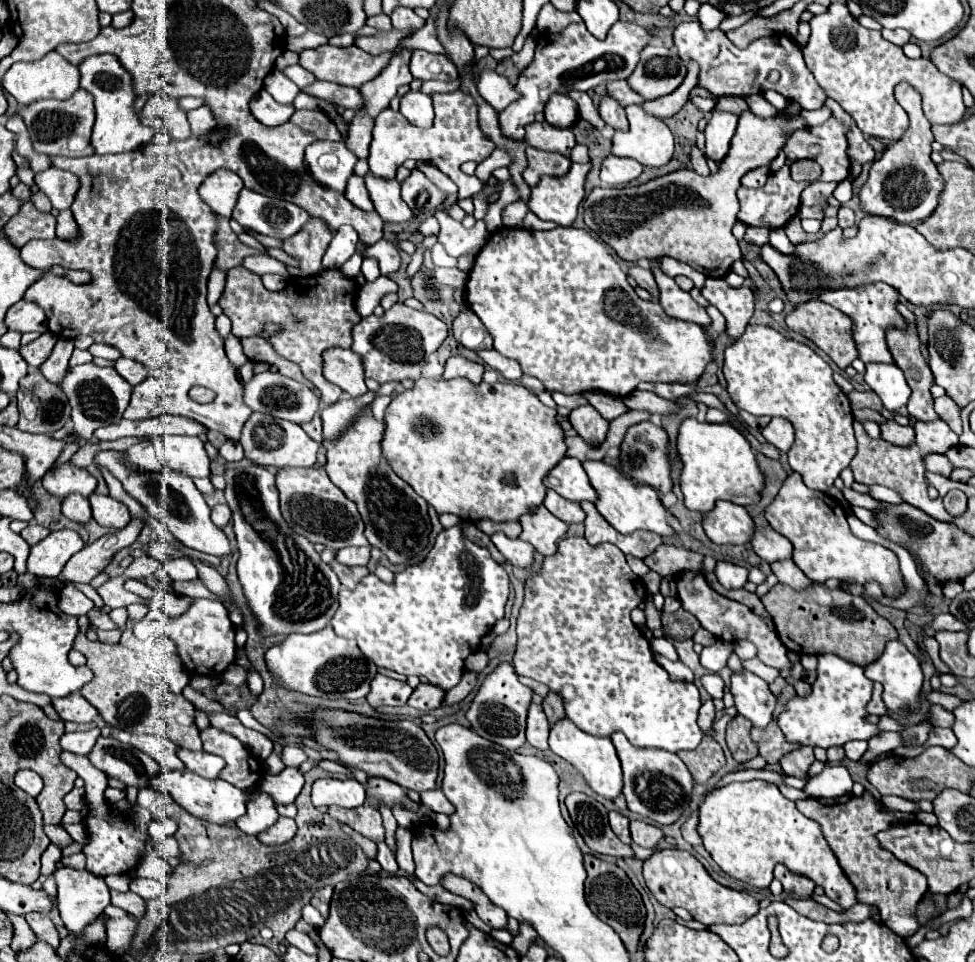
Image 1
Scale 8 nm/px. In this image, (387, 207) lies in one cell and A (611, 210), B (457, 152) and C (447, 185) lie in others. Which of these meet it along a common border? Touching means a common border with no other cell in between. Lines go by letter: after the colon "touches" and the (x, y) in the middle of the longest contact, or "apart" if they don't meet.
A: apart
B: touches (381, 176)
C: apart

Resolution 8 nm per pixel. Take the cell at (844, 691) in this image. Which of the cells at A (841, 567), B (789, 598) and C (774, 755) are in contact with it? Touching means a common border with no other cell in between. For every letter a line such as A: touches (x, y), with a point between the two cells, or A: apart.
A: apart
B: touches (842, 658)
C: touches (785, 736)

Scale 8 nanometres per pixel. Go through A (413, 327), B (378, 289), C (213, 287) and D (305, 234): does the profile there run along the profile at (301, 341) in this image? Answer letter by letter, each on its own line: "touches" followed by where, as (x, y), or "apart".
A: touches (351, 331)
B: touches (354, 304)
C: touches (223, 288)
D: touches (313, 275)

